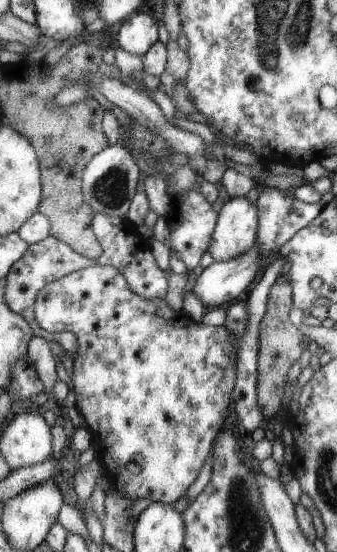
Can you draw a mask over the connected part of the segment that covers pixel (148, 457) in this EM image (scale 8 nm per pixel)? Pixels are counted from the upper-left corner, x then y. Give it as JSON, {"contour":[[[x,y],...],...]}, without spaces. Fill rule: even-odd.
{"contour":[[[107,265],[89,266],[78,271],[72,272],[57,279],[52,283],[46,284],[37,296],[37,304],[35,312],[37,313],[38,325],[49,333],[57,333],[60,331],[72,333],[78,341],[78,353],[73,362],[73,390],[75,390],[77,408],[81,412],[81,416],[85,418],[87,430],[90,431],[92,443],[91,446],[95,450],[94,458],[101,464],[103,475],[105,475],[112,488],[119,488],[119,492],[123,492],[129,496],[131,500],[136,501],[139,498],[159,501],[163,504],[171,505],[181,494],[185,494],[185,490],[193,484],[193,480],[197,478],[197,474],[203,468],[209,451],[213,448],[213,442],[217,439],[227,415],[229,414],[229,404],[233,397],[233,390],[238,378],[237,366],[237,348],[231,340],[230,332],[227,332],[225,326],[208,326],[203,321],[196,322],[185,314],[183,309],[175,310],[171,308],[165,299],[163,300],[145,300],[138,293],[135,293],[130,287],[129,281],[124,273],[119,272],[118,268]],[[135,456],[143,456],[143,466],[137,474],[132,474],[127,470],[127,464],[135,458]]]}

